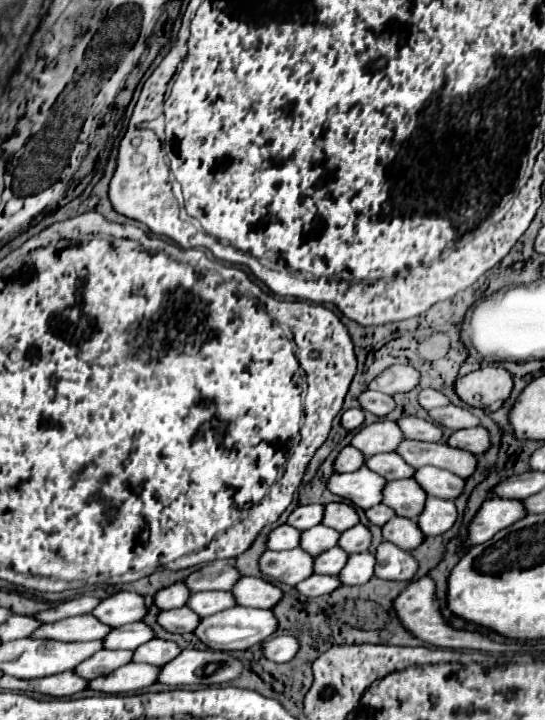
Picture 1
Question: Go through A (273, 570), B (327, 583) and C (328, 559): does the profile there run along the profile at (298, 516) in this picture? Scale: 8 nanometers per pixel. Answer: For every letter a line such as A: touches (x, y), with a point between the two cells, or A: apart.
A: apart
B: apart
C: apart

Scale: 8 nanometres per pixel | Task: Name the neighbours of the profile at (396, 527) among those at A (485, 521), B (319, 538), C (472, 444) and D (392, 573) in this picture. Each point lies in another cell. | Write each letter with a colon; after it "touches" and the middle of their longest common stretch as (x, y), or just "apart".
A: apart
B: apart
C: apart
D: touches (397, 546)

